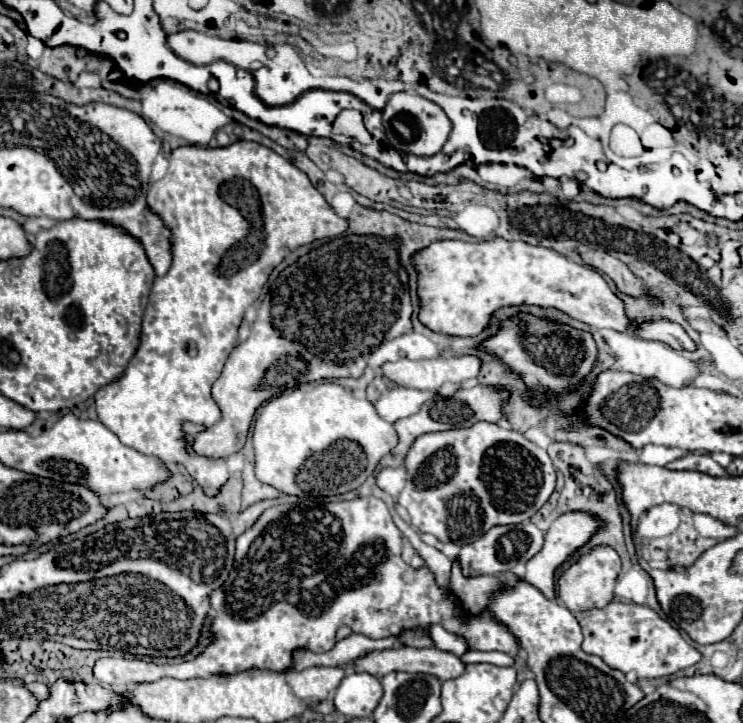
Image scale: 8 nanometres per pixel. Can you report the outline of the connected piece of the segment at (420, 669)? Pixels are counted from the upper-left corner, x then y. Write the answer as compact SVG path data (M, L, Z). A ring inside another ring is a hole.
M402 646L398 650L370 652L364 658L356 660L354 664L358 666L358 670L368 672L372 676L384 676L394 670L400 670L412 674L430 674L442 682L458 678L466 668L460 656L452 652L444 652L438 648L410 648L410 646Z

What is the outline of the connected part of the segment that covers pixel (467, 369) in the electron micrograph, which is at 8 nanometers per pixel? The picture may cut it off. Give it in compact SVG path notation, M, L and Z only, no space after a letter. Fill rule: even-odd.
M476 356L462 358L436 358L436 360L408 360L400 358L398 362L382 364L382 374L388 382L436 392L442 384L460 384L462 380L476 378L480 370L480 360Z

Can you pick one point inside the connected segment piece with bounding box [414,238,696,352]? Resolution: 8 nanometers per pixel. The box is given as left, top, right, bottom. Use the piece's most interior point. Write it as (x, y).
(461, 284)

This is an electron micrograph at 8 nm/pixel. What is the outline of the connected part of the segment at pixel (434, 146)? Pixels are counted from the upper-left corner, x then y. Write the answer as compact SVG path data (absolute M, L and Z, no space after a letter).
M396 92L390 96L388 104L382 110L382 120L384 120L386 138L398 152L412 152L422 158L434 156L434 152L440 152L442 144L446 144L448 134L452 130L450 118L438 104L418 94L406 94L406 92Z

